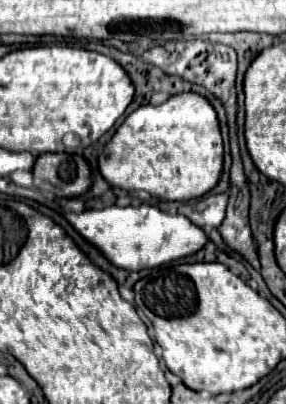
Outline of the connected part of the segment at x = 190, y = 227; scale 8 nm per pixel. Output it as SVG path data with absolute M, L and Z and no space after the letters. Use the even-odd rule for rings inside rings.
M114 204L102 210L84 210L82 214L64 212L64 216L90 244L94 242L96 248L100 248L104 256L112 260L112 264L132 272L176 262L180 258L196 254L210 242L208 234L192 224L186 216L162 212L152 204L124 208Z

